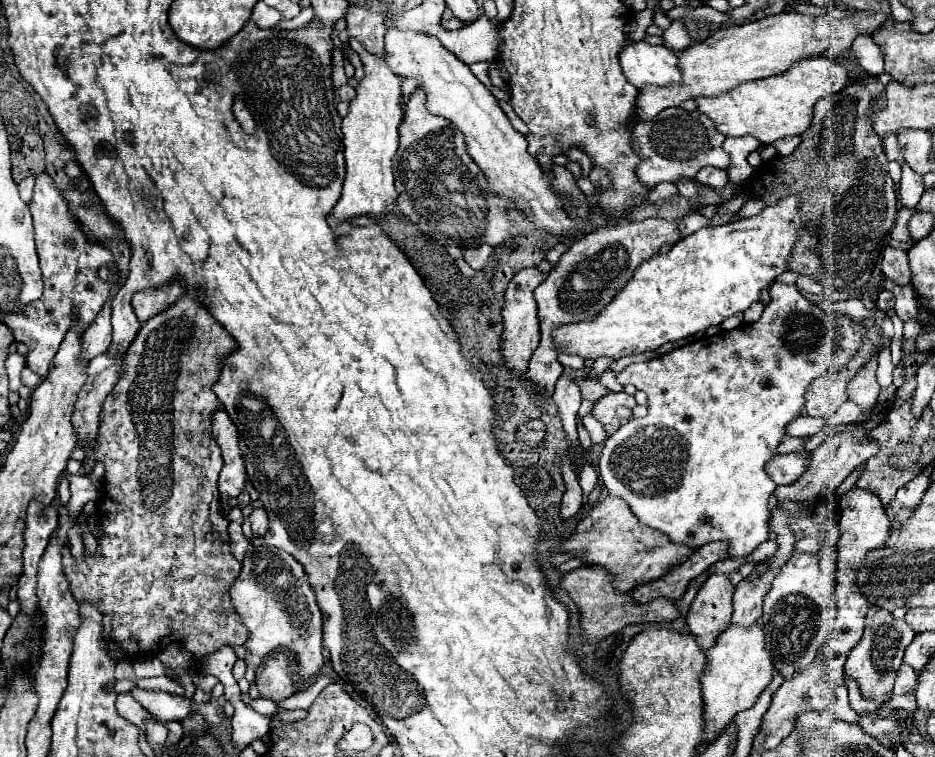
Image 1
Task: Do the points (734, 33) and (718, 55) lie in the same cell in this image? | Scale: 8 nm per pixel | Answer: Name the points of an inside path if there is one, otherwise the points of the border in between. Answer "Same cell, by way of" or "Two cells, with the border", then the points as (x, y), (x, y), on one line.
Same cell, by way of (725, 42)

